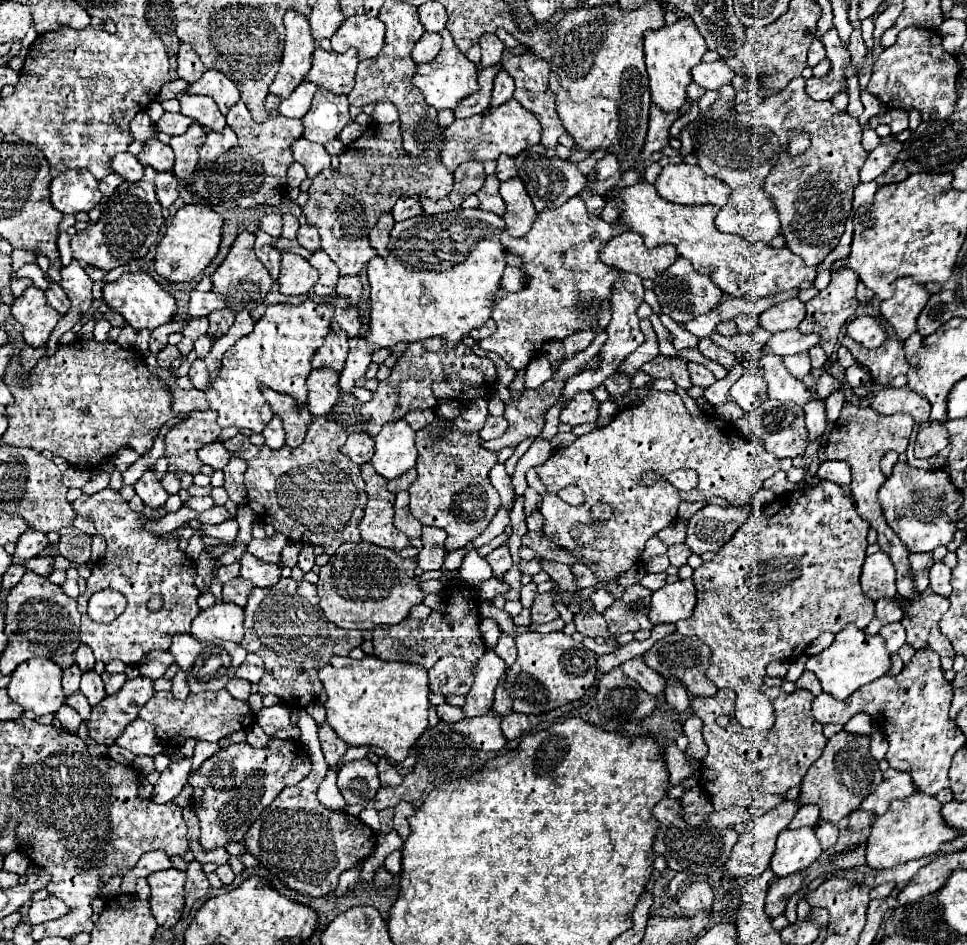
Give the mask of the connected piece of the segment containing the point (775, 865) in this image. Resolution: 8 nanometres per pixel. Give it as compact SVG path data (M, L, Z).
M814 827L784 829L776 841L776 853L772 857L772 871L776 877L788 877L800 873L812 865L822 853L822 847L814 835Z

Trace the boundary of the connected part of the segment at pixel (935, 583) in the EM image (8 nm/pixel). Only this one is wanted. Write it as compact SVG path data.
M936 561L930 569L930 587L934 593L948 597L950 595L950 567L944 561Z

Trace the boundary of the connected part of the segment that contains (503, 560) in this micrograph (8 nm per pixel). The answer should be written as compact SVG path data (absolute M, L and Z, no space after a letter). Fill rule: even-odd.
M502 545L502 547L494 549L486 559L488 559L488 563L490 563L492 573L494 573L496 579L502 579L508 573L508 569L512 567L512 557L510 557L508 545Z

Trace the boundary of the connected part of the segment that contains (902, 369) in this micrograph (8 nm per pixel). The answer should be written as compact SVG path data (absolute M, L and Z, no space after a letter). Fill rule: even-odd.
M850 337L842 339L842 345L850 349L854 359L868 369L870 377L878 385L890 385L896 375L908 373L908 361L904 355L904 347L898 339L888 339L878 349L866 349Z

